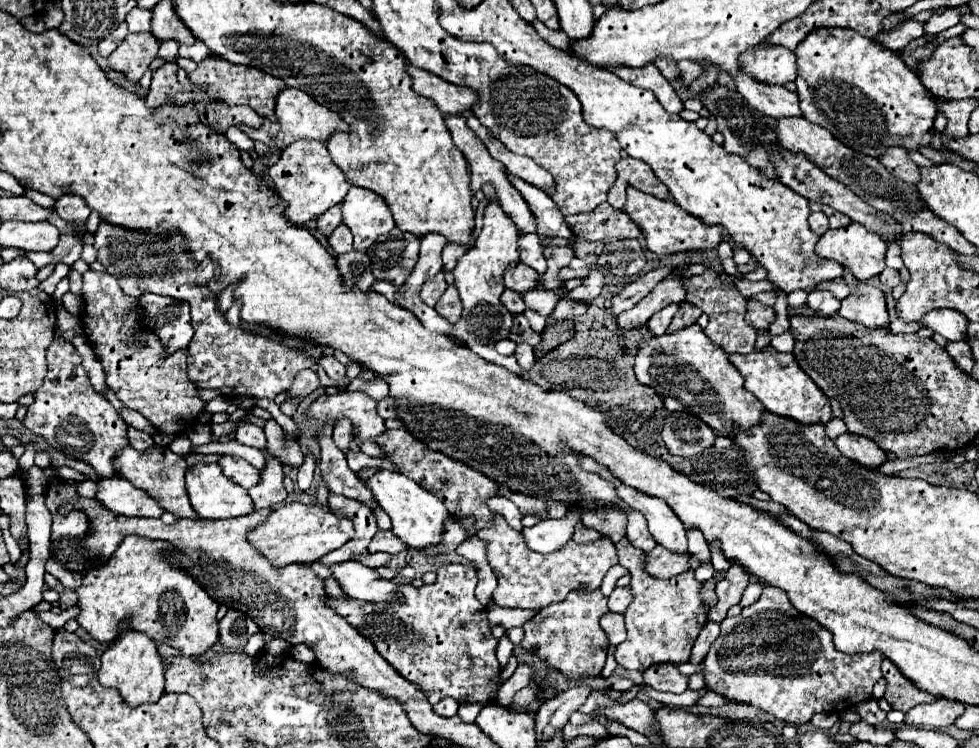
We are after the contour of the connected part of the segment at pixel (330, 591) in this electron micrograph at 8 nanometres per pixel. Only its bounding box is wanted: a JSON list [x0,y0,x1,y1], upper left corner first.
[324,562,398,602]

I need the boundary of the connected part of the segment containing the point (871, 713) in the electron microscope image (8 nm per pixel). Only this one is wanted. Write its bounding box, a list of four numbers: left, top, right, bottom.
[856,698,886,726]

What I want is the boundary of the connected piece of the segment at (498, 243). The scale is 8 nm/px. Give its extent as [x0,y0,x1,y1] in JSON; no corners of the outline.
[452,200,524,376]

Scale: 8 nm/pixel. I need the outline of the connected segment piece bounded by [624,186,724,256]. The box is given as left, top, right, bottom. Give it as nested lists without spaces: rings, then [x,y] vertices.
[[[632,186],[626,188],[624,212],[636,222],[646,238],[648,250],[656,254],[674,254],[684,250],[710,250],[716,248],[724,238],[724,226],[706,226],[700,218],[690,216],[686,210],[676,206],[674,200],[660,200],[652,194],[644,194]]]

